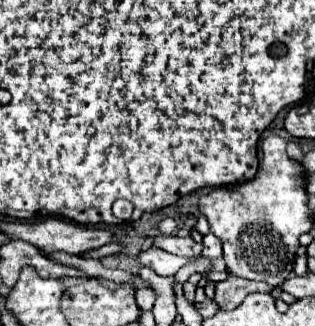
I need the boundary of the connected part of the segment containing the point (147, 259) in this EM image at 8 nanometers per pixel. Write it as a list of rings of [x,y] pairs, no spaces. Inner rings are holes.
[[[149,248],[149,250],[139,254],[139,264],[153,268],[159,276],[175,276],[185,264],[193,264],[193,262],[203,260],[203,258],[205,258],[203,254],[187,258],[187,256],[175,256],[175,254],[163,252],[163,250]]]

